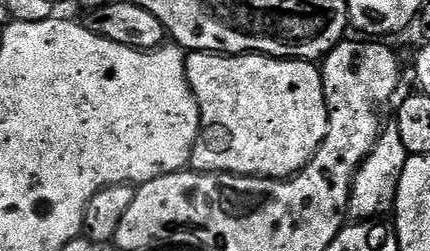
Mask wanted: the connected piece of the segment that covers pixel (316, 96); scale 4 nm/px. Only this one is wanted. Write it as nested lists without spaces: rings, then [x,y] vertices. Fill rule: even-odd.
[[[190,52],[186,58],[186,73],[192,86],[192,94],[196,94],[200,106],[200,128],[196,138],[196,146],[192,146],[189,167],[196,172],[217,172],[227,176],[263,176],[269,180],[285,180],[288,176],[296,176],[308,166],[310,159],[318,152],[320,142],[328,134],[330,112],[326,108],[326,99],[322,89],[322,73],[317,63],[308,60],[284,60],[277,56],[262,56],[259,52],[251,52],[240,56],[219,54],[217,52]]]

